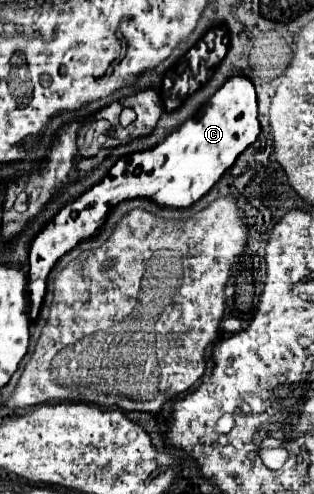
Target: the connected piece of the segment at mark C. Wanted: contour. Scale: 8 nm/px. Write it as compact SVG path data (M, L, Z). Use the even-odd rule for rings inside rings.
M230 77L202 107L198 119L186 121L170 135L174 149L150 149L132 153L114 163L110 173L90 191L68 203L32 241L30 271L26 295L30 297L30 319L36 321L46 295L46 279L60 257L72 251L78 243L92 239L104 227L108 211L128 199L150 199L160 207L186 209L200 201L218 179L234 165L238 155L256 141L260 133L256 91L248 77ZM174 163L174 165L170 165Z

